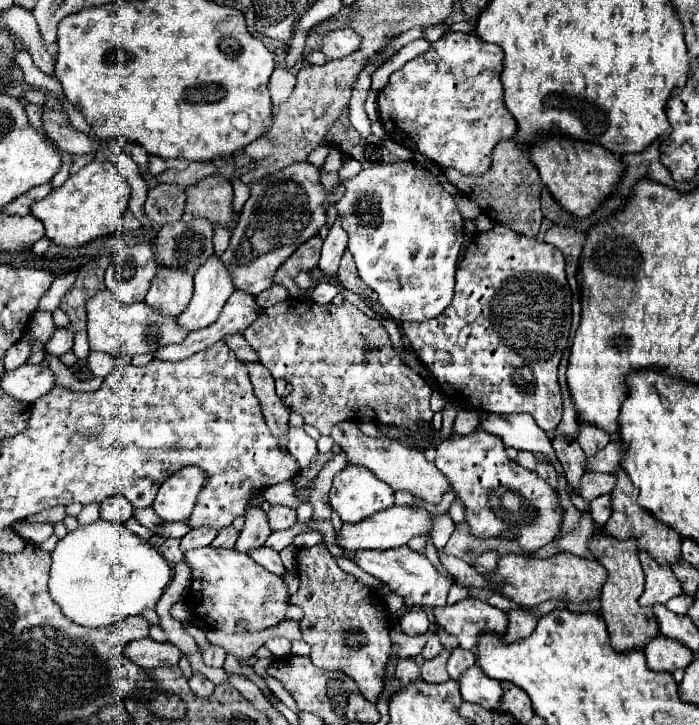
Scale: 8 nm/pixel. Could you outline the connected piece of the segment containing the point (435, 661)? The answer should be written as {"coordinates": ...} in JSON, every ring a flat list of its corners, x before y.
{"coordinates":[[443,648,439,656,431,658,431,660,425,660,425,664,421,666,421,678,425,682,435,682,435,684,441,684,441,682,447,682,449,680,449,674,445,670,445,662,449,658,451,650]]}

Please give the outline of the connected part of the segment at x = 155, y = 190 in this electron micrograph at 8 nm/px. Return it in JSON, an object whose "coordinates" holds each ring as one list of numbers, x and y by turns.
{"coordinates":[[157,184,149,190,145,212,157,226,163,226,181,220,183,206,185,206,185,194,181,186]]}

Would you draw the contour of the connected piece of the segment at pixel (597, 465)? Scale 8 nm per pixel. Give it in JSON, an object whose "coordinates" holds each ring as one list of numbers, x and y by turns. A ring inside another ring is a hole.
{"coordinates":[[611,440,603,450,599,450,599,454,595,454,595,458,585,458,583,466,589,472,613,472,621,462,621,452,623,444]]}

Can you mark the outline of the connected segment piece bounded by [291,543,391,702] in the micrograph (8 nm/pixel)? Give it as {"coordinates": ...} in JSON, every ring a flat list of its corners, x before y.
{"coordinates":[[325,543,314,545,310,548,297,550,297,574,301,580,299,590,291,596,291,604,299,606,303,610,303,618,299,620,301,638,311,646,311,660,319,668,327,670,343,670,347,676,351,676,359,690,367,696,367,700,377,702,377,696,383,690,385,680,385,662,391,652,391,638,387,630,387,618,385,618,385,606,373,604,373,592,371,588,359,584,351,574,341,570]]}

